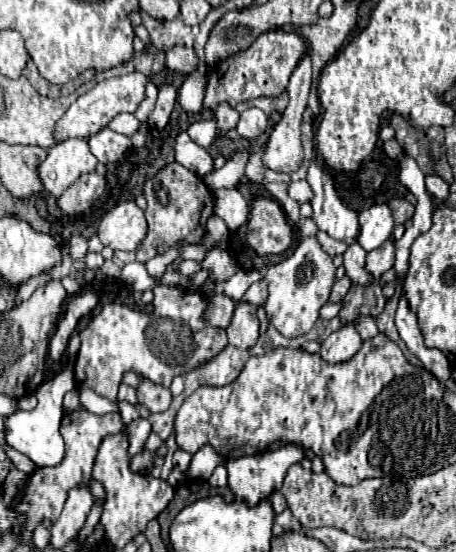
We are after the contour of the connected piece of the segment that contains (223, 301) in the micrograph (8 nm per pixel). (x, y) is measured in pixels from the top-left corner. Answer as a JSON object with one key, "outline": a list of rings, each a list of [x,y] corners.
{"outline":[[[209,293],[209,309],[207,309],[205,319],[207,319],[213,327],[227,327],[229,321],[231,321],[231,317],[233,317],[235,305],[237,305],[237,303],[235,303],[231,297]]]}

